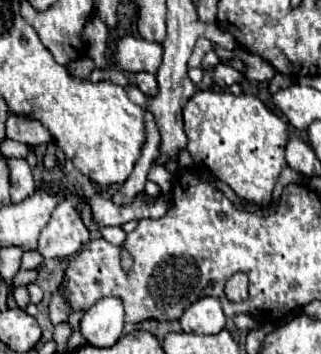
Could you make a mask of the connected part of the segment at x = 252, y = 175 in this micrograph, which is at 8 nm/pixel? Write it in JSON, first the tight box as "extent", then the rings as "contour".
{"extent":[184,90,290,206],"contour":[[[198,90],[184,106],[184,130],[188,136],[188,152],[196,164],[206,166],[216,178],[228,184],[240,198],[246,202],[268,206],[272,202],[272,192],[276,180],[286,166],[284,150],[290,140],[288,124],[270,112],[256,96],[250,94],[228,94],[228,92],[212,92],[212,90]]]}

